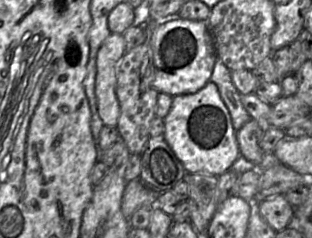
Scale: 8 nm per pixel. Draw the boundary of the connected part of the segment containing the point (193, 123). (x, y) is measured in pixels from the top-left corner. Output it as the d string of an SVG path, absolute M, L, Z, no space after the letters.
M209 81L196 93L172 97L171 108L164 118L163 137L181 161L186 173L209 173L220 176L231 170L233 163L241 154L237 131L233 127L229 110L221 98L217 85Z

